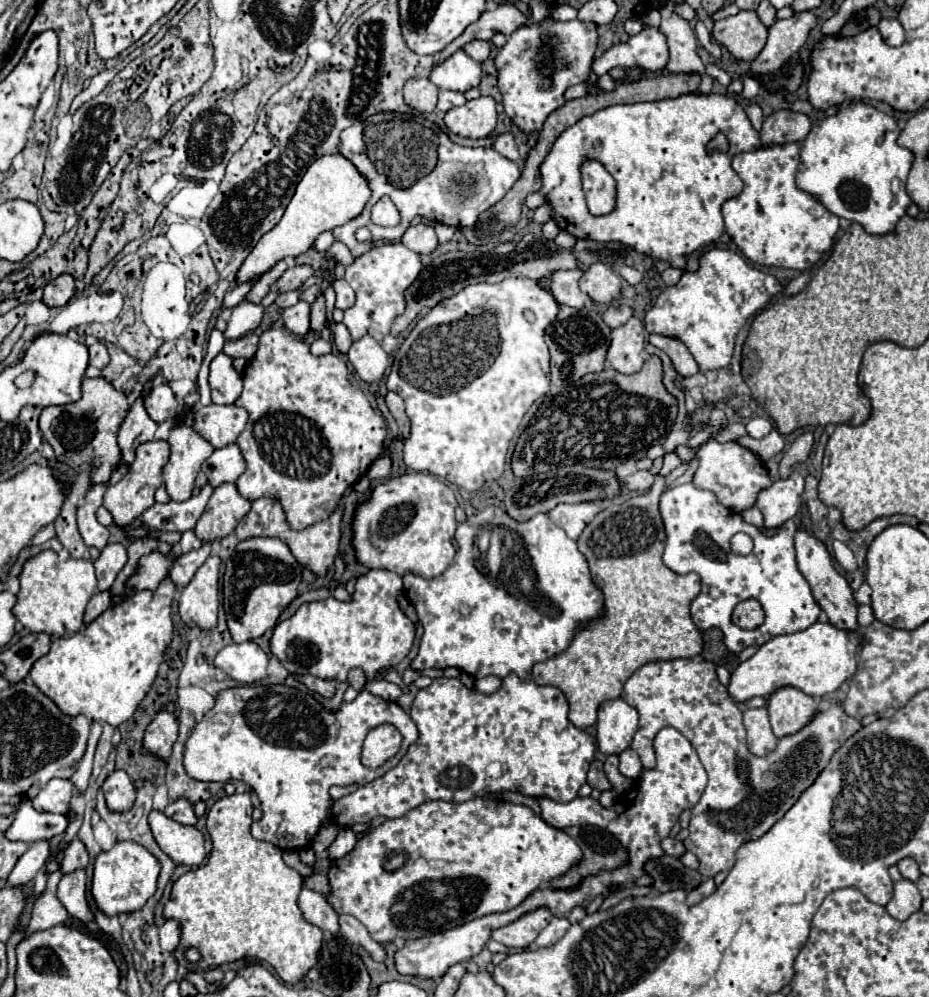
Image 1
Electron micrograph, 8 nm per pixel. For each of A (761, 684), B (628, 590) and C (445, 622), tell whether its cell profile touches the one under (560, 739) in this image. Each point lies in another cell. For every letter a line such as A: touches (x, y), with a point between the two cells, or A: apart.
A: apart
B: touches (565, 699)
C: touches (516, 674)

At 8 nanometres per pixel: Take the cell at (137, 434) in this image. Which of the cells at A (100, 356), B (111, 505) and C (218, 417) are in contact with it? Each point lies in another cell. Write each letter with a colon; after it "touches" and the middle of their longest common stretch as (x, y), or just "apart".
A: apart
B: touches (137, 448)
C: apart

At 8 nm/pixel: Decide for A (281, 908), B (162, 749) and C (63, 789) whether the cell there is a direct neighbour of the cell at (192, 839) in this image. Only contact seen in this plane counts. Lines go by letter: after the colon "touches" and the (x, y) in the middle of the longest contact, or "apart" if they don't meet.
A: touches (202, 863)
B: apart
C: apart

